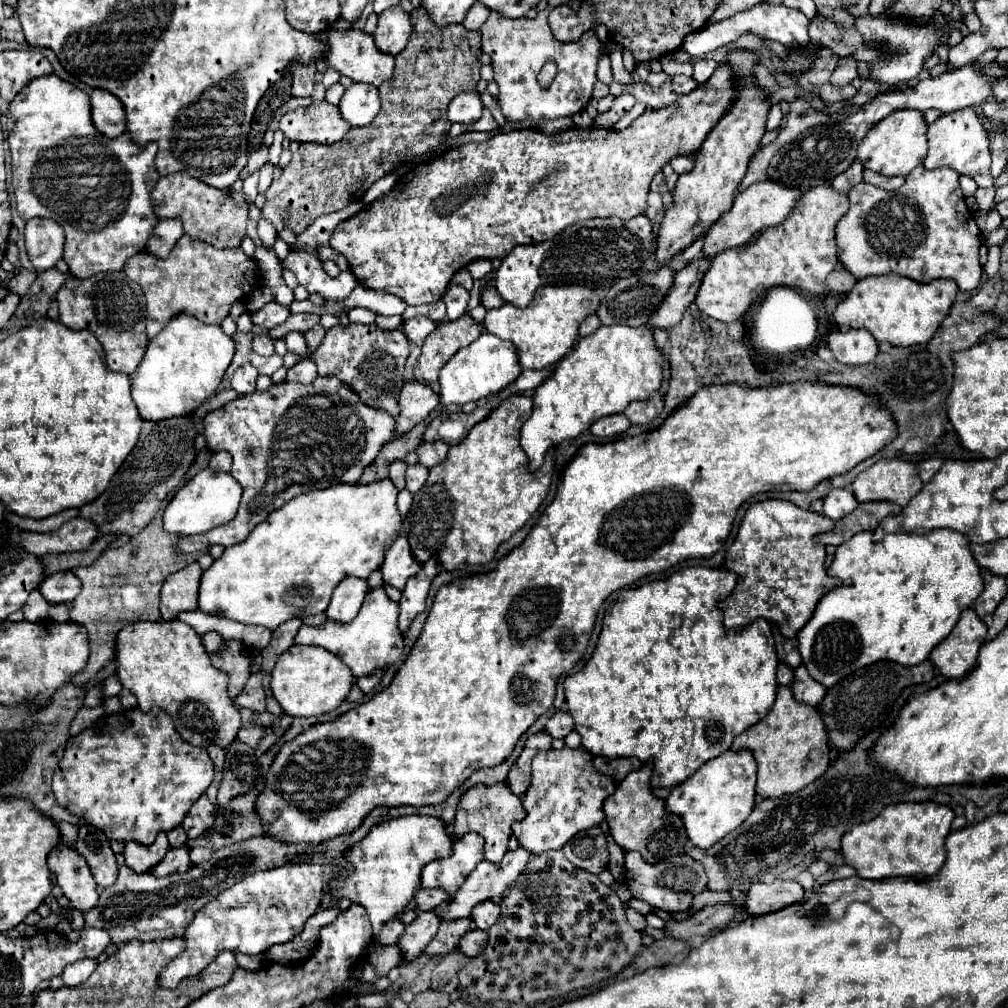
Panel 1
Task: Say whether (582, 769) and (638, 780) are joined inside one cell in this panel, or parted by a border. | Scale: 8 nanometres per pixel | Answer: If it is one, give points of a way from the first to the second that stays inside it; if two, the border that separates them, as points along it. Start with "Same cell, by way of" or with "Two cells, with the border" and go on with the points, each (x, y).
Two cells, with the border (605, 820), (606, 813), (604, 812), (603, 807), (604, 800), (606, 800), (608, 796), (611, 796), (616, 791), (617, 783)

